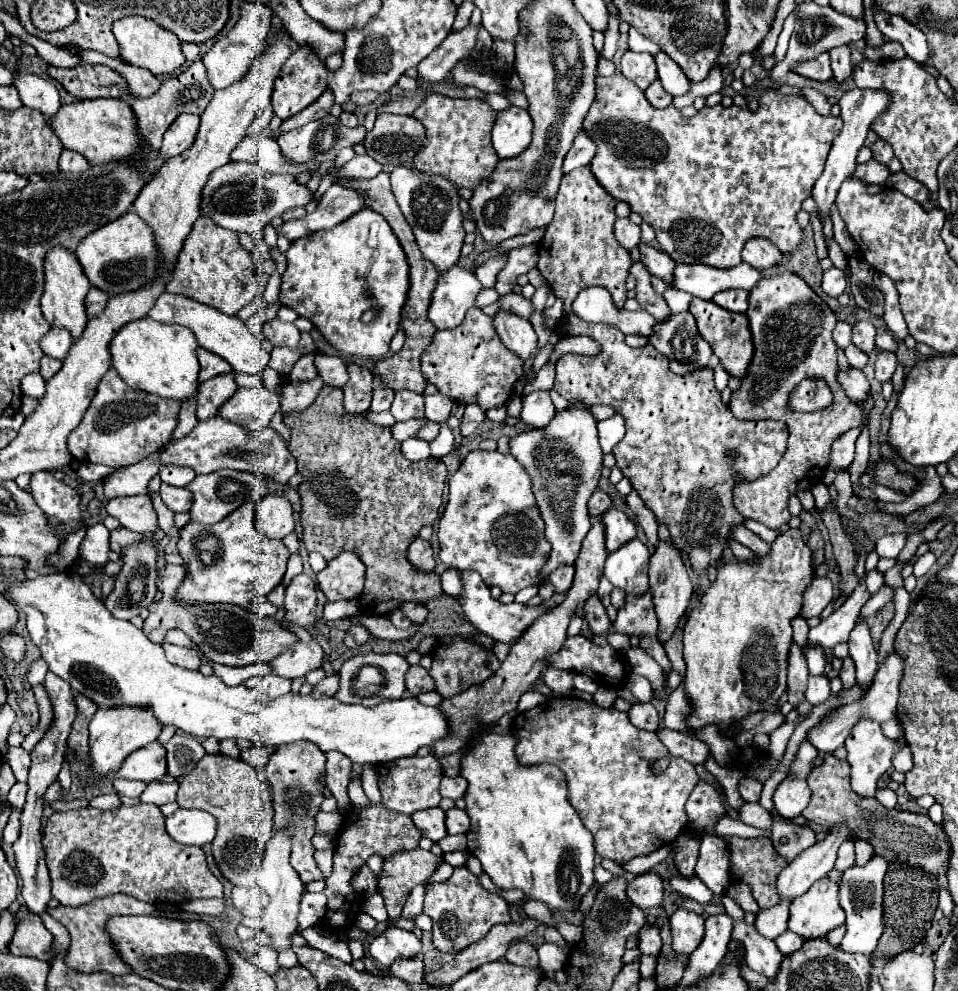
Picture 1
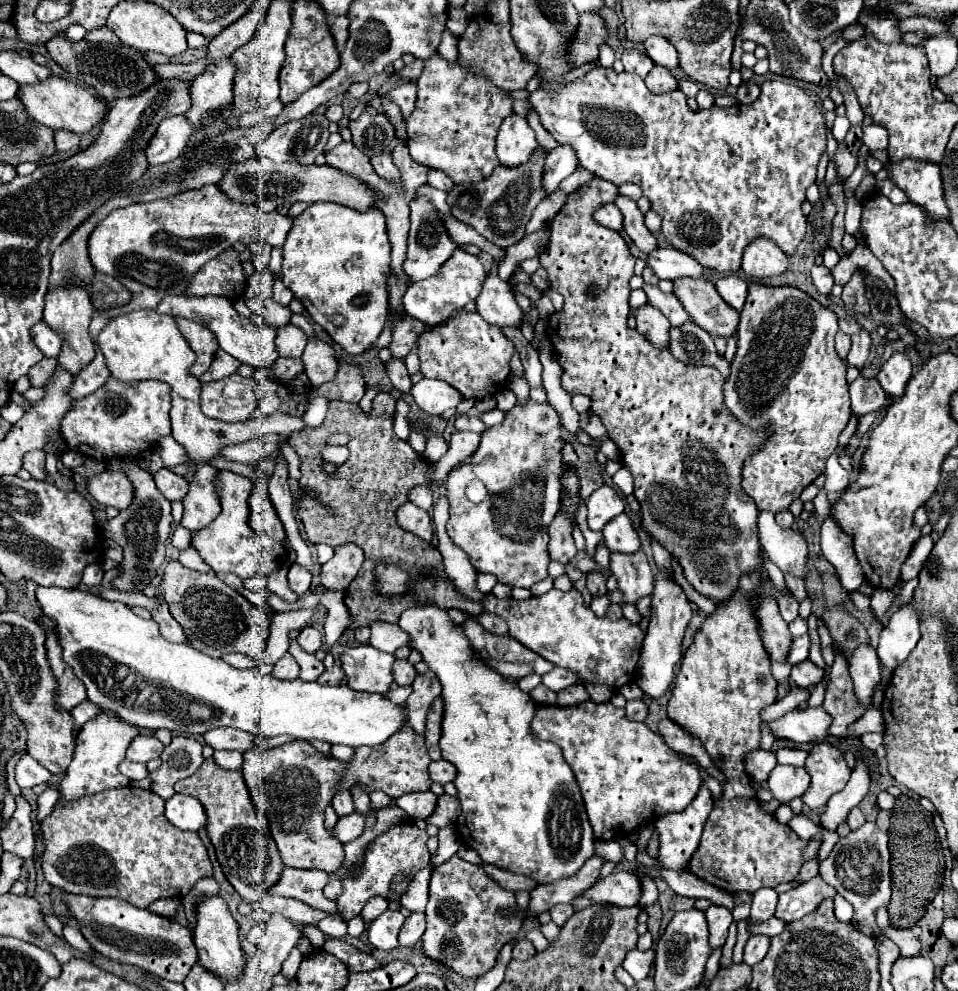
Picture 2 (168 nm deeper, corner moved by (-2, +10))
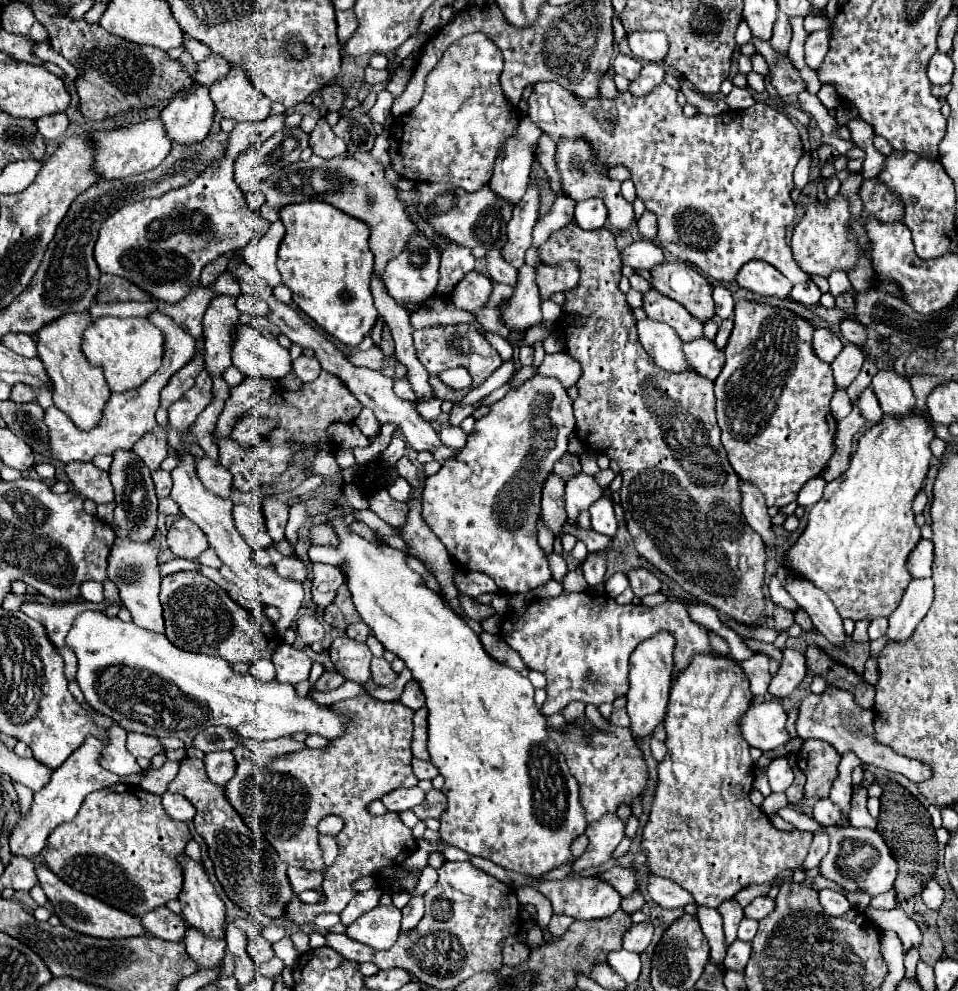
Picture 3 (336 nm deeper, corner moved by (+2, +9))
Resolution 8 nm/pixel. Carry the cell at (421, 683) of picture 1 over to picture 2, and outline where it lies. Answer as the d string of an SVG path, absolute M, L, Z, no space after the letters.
M396 660L392 670L394 670L394 682L396 682L398 686L408 686L408 684L412 684L414 678L418 676L414 664L410 664L408 660Z

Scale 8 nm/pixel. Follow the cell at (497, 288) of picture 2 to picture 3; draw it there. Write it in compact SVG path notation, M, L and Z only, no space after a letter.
M476 271L464 275L460 283L456 283L456 291L452 291L450 301L464 311L476 311L484 307L484 301L490 297L492 281Z

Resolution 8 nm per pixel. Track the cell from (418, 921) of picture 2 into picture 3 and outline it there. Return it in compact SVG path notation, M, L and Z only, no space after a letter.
M412 895L408 905L402 909L402 931L410 931L418 925L424 915L424 899L420 895Z

